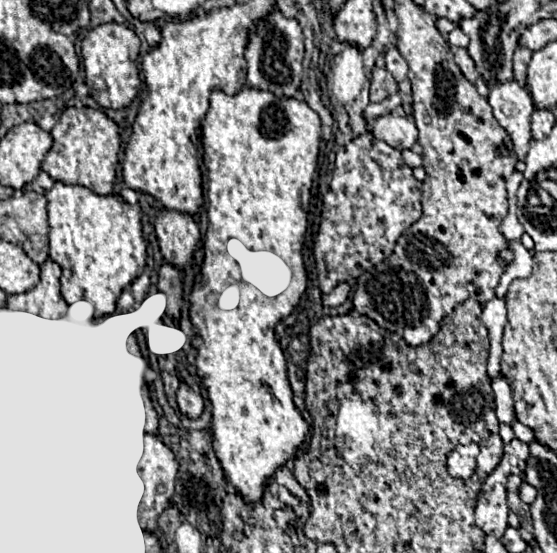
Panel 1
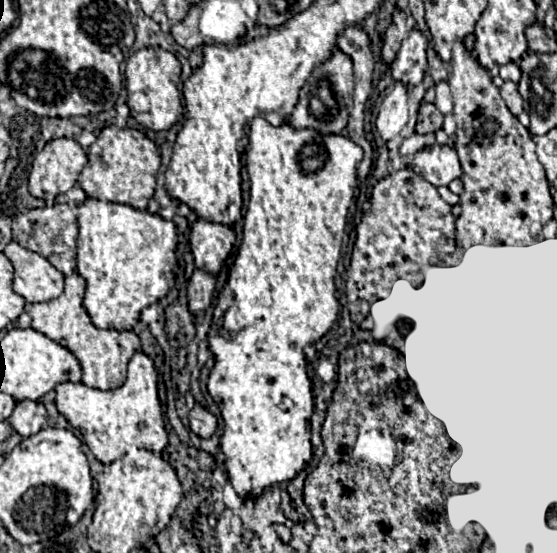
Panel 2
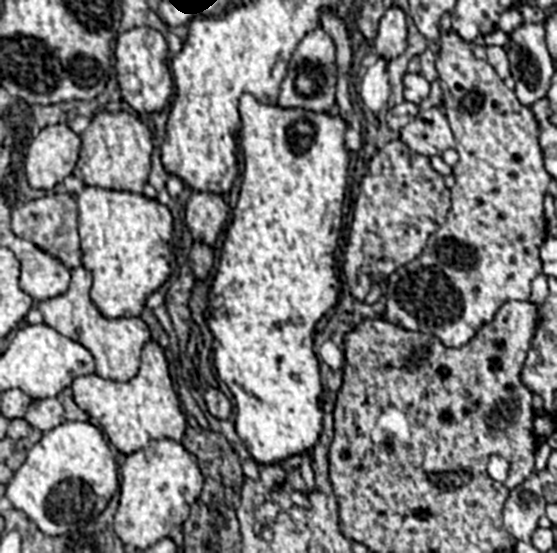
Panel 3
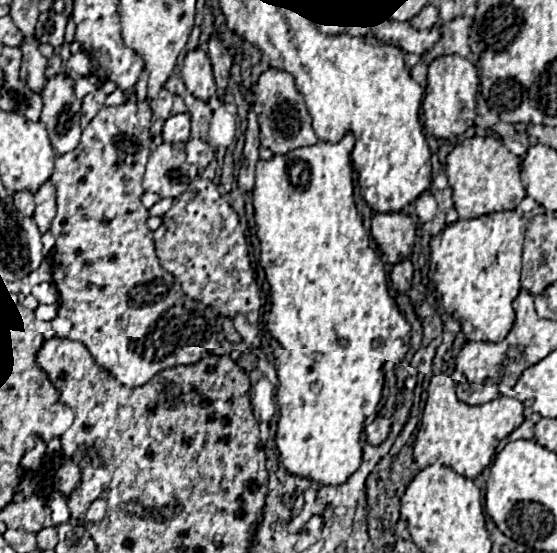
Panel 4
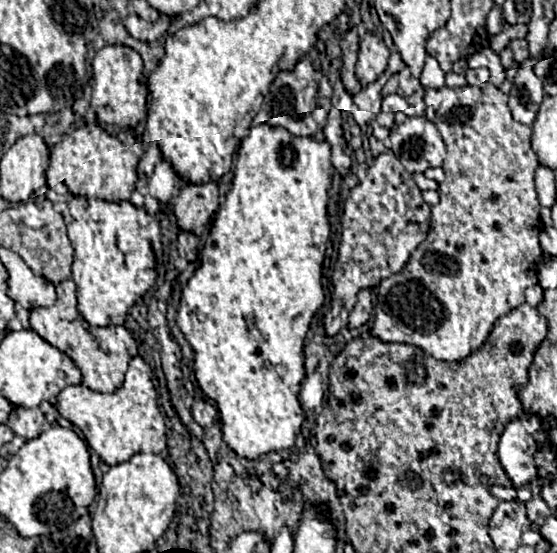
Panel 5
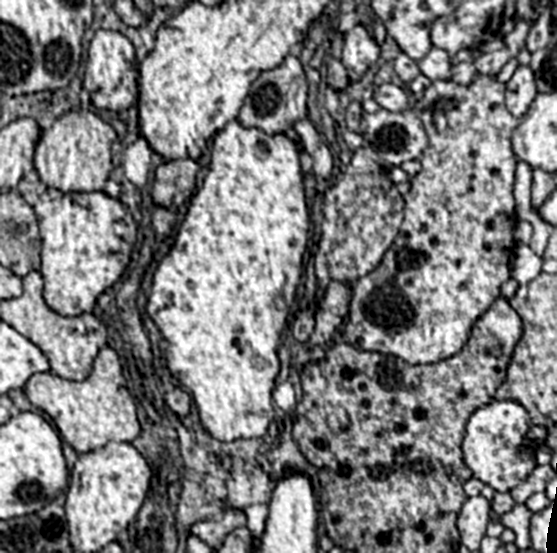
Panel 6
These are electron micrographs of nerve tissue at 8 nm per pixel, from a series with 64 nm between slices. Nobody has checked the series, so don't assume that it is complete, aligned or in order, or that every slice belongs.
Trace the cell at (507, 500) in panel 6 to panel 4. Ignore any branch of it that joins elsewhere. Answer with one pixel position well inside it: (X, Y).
(46, 538)

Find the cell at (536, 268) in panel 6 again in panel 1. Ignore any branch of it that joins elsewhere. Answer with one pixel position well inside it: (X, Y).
(522, 266)

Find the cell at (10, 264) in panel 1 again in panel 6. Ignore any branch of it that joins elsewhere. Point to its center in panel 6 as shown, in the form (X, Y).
(0, 285)

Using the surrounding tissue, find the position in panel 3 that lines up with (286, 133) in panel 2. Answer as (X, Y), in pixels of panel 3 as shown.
(276, 106)

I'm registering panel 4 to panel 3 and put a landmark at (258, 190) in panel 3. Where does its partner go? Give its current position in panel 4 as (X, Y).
(340, 220)

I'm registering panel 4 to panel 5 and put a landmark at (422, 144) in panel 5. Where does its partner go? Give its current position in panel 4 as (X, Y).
(166, 171)

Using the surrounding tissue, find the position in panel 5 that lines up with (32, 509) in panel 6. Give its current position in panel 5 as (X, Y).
(57, 526)

